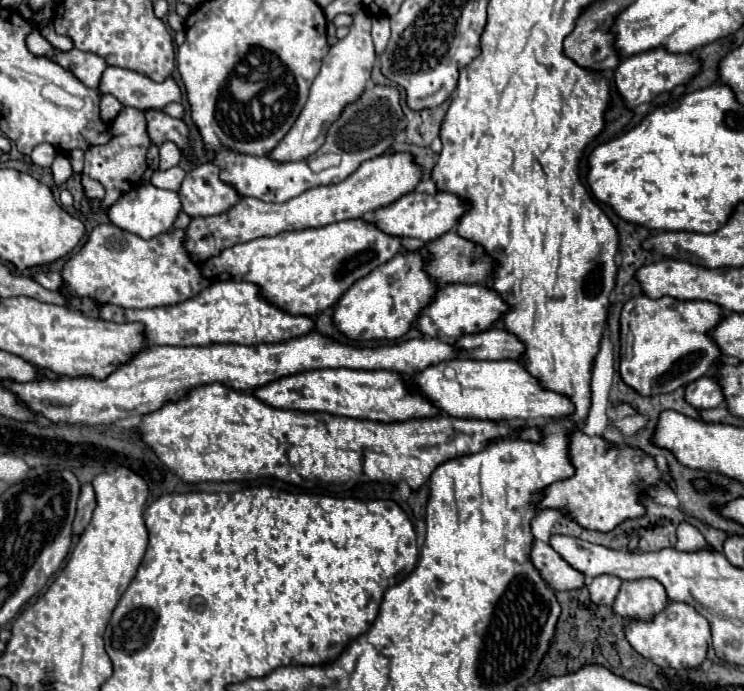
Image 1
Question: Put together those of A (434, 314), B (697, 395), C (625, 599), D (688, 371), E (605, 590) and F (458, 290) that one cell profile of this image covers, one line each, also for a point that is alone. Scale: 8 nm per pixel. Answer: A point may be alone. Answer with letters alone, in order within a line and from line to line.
A F
B
C
D
E

